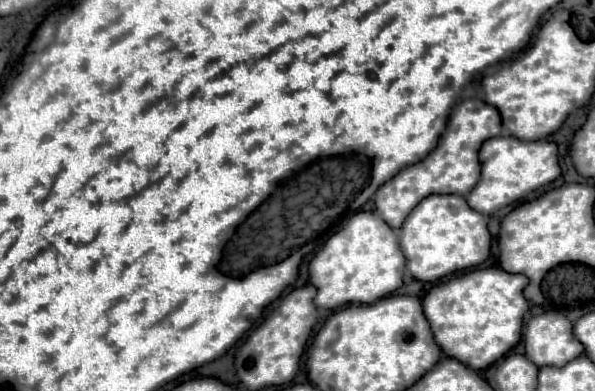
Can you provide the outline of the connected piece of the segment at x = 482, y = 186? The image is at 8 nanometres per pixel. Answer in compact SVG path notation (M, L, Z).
M494 137L482 145L480 163L482 177L466 199L474 211L486 215L492 215L498 209L524 199L528 193L552 183L562 173L558 163L558 147L552 141L520 141L516 137Z

